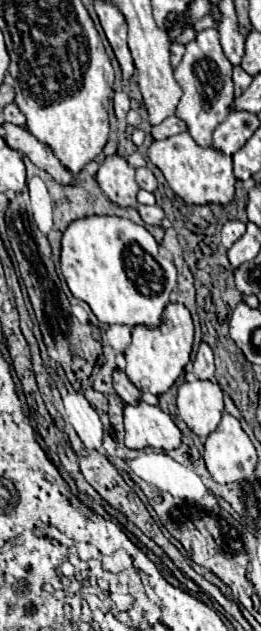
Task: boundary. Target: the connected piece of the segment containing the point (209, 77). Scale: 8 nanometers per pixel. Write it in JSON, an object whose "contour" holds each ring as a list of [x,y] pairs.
{"contour":[[[208,28],[198,34],[194,42],[186,46],[180,66],[174,70],[174,78],[182,88],[182,98],[176,106],[176,116],[186,122],[190,136],[202,148],[212,148],[212,134],[218,124],[228,116],[230,104],[234,102],[234,84],[232,84],[232,64],[226,60],[218,30]]]}

